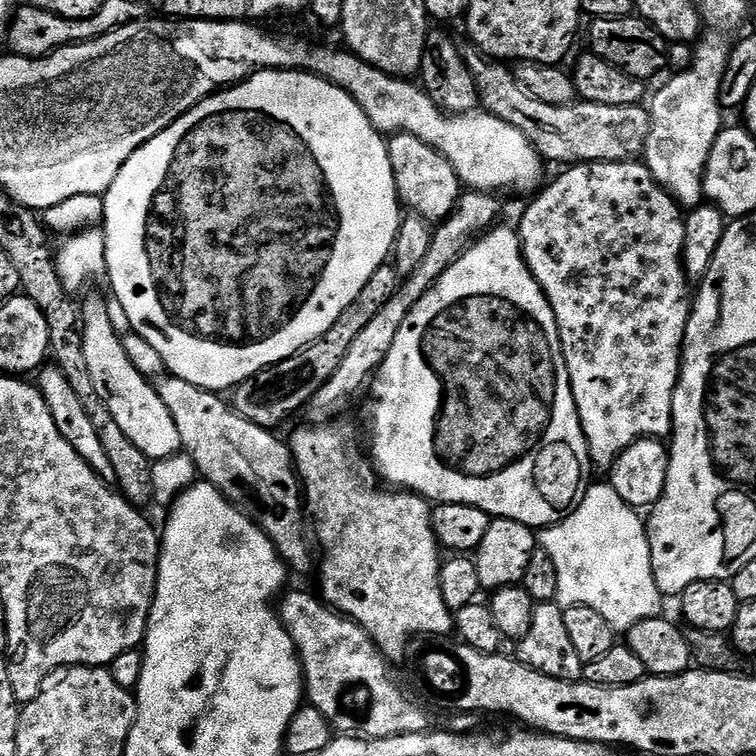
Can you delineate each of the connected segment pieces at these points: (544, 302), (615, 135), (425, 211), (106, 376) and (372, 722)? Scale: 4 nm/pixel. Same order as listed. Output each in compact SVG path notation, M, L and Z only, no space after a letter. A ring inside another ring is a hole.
M496 226L485 232L471 248L467 248L436 279L434 287L420 299L414 310L406 314L406 322L402 322L402 330L398 330L398 338L394 338L394 346L390 346L390 354L386 354L382 366L370 384L370 389L372 388L372 401L368 404L368 428L372 431L370 460L376 469L377 477L393 489L415 492L416 495L436 504L474 506L493 518L522 522L530 529L543 530L567 516L588 493L594 465L578 418L554 310L542 286L538 286L534 274L526 266L517 229L500 227Z
M475 46L463 49L466 66L474 74L480 95L480 108L491 116L510 122L514 130L522 130L545 161L560 166L605 164L643 157L646 140L652 129L647 107L602 106L598 102L580 100L571 104L551 104L534 98L516 80L516 73L507 63L497 62Z
M397 132L388 140L388 153L390 154L390 166L396 175L396 193L400 196L401 205L405 209L417 212L422 218L426 218L429 224L436 226L447 219L449 214L456 209L456 203L462 195L462 185L454 166L446 162L446 158L438 150L434 150L422 138L416 138L409 132Z
M107 299L83 301L82 331L86 350L86 366L98 390L98 398L102 398L106 406L110 406L110 414L114 414L118 426L122 426L126 438L130 438L130 442L134 442L134 446L138 446L138 450L142 450L142 454L146 454L153 462L176 455L182 448L178 426L174 424L170 410L166 410L166 402L162 402L162 398L156 393L153 381L147 380L142 374L138 374L138 370L134 370L134 362L130 362L130 358L126 355L122 337L110 322Z
M308 592L283 593L279 601L278 611L280 621L283 622L292 641L300 654L300 664L304 670L306 683L306 700L311 707L316 708L324 715L333 729L341 736L357 736L363 740L377 740L390 738L394 734L414 734L415 732L429 731L428 712L420 704L415 704L404 693L402 685L396 681L392 673L393 665L378 650L378 646L362 630L360 624L354 623L348 617L325 604L319 595L311 596Z

